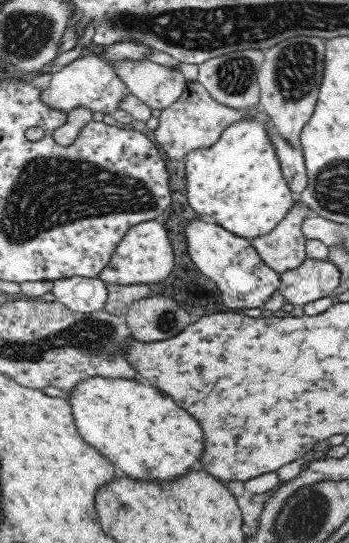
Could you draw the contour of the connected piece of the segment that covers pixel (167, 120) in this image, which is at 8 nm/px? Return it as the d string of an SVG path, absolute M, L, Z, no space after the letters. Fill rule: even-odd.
M188 83L181 97L161 110L159 127L154 131L155 139L171 159L183 160L192 149L213 145L225 127L235 123L237 119L243 119L245 115L247 109L236 110L215 101L201 83Z

